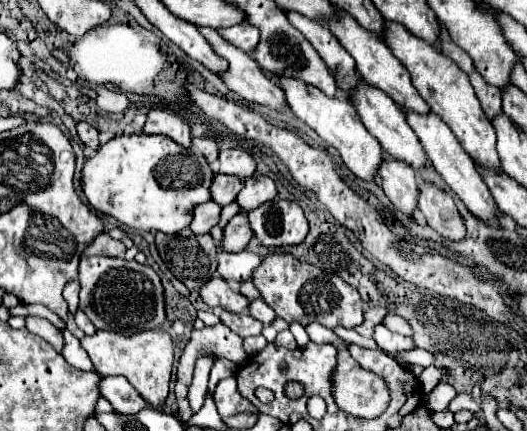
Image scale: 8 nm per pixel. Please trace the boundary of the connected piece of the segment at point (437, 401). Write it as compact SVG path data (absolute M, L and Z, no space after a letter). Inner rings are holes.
M440 382L429 394L428 409L434 412L446 410L449 403L457 395L453 386Z

